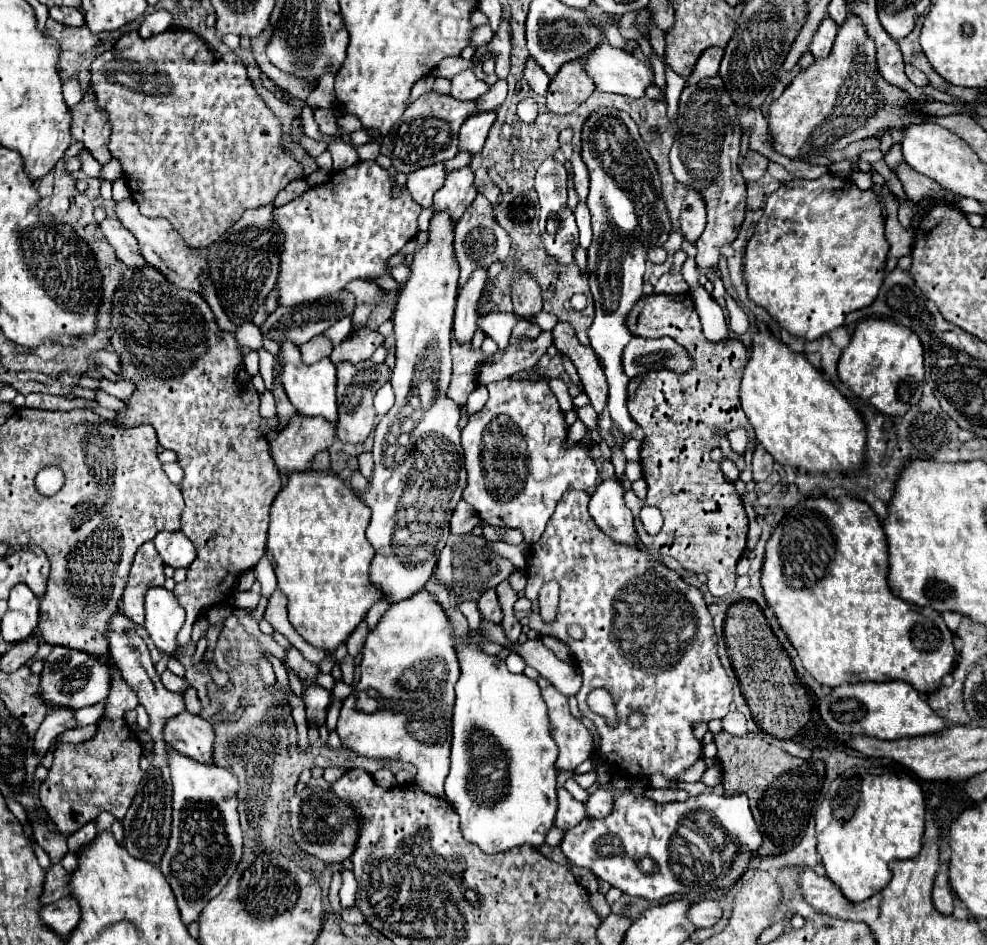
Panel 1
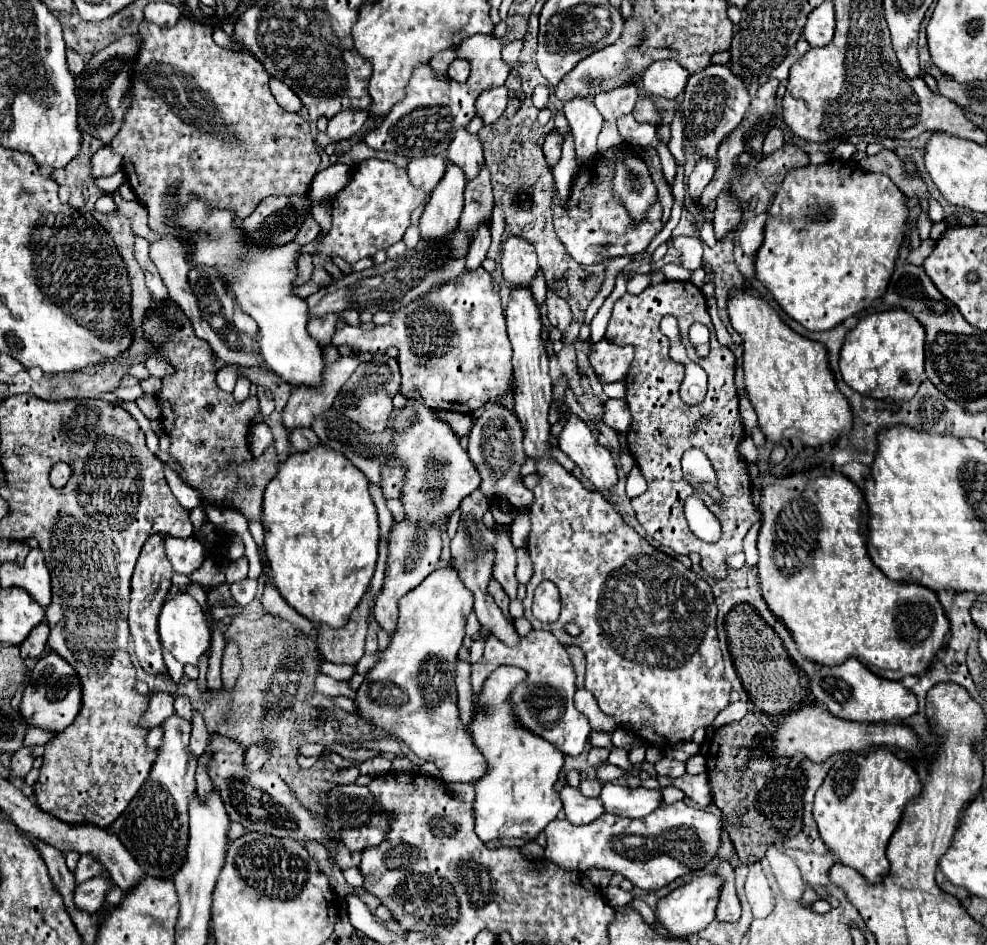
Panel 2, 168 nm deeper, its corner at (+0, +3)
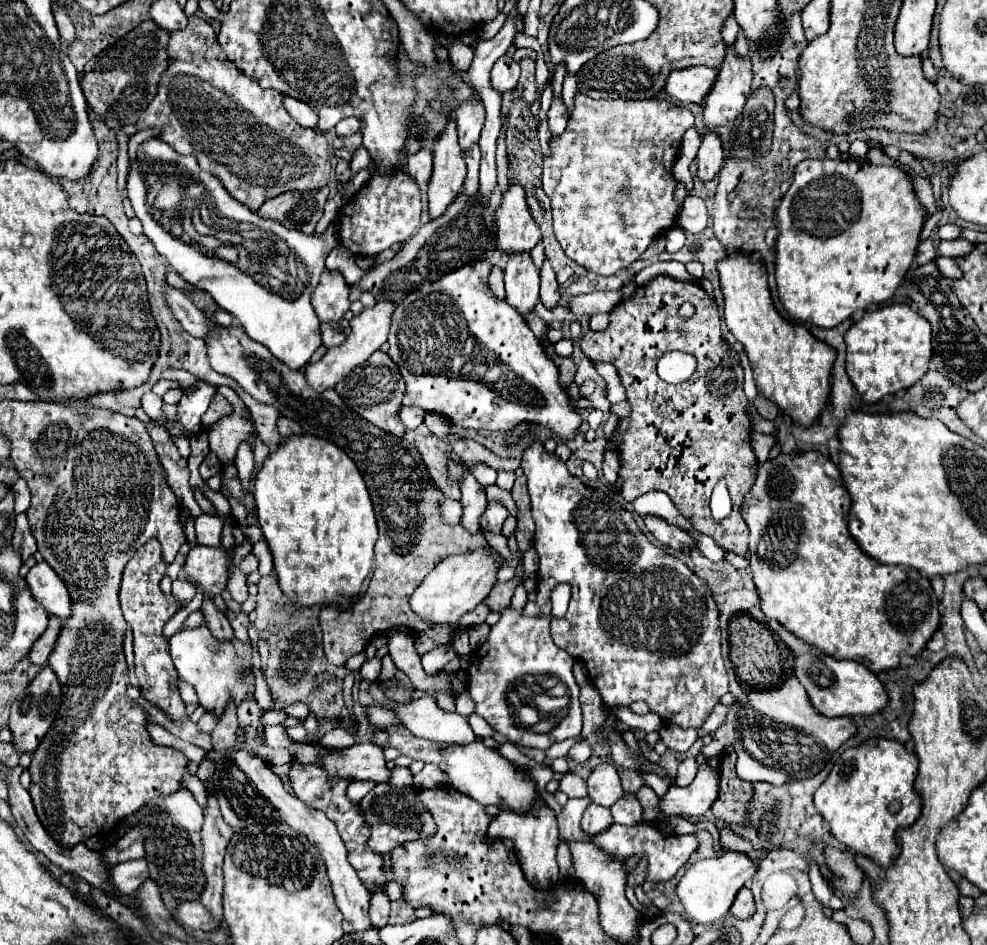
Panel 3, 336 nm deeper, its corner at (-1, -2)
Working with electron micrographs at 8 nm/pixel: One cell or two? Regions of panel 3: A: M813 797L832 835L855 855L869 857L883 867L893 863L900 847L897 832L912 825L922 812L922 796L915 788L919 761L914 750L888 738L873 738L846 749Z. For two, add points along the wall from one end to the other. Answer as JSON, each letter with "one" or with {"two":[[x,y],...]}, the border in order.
{"A":"one"}

